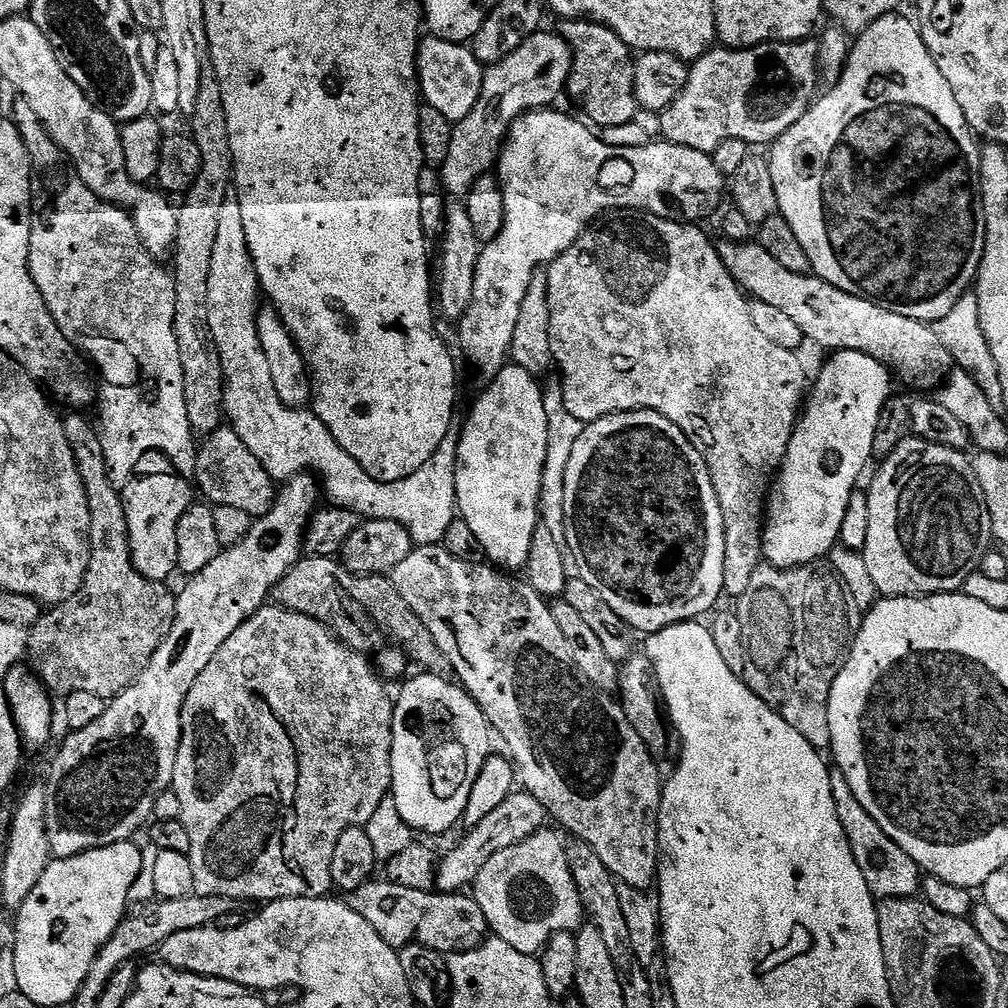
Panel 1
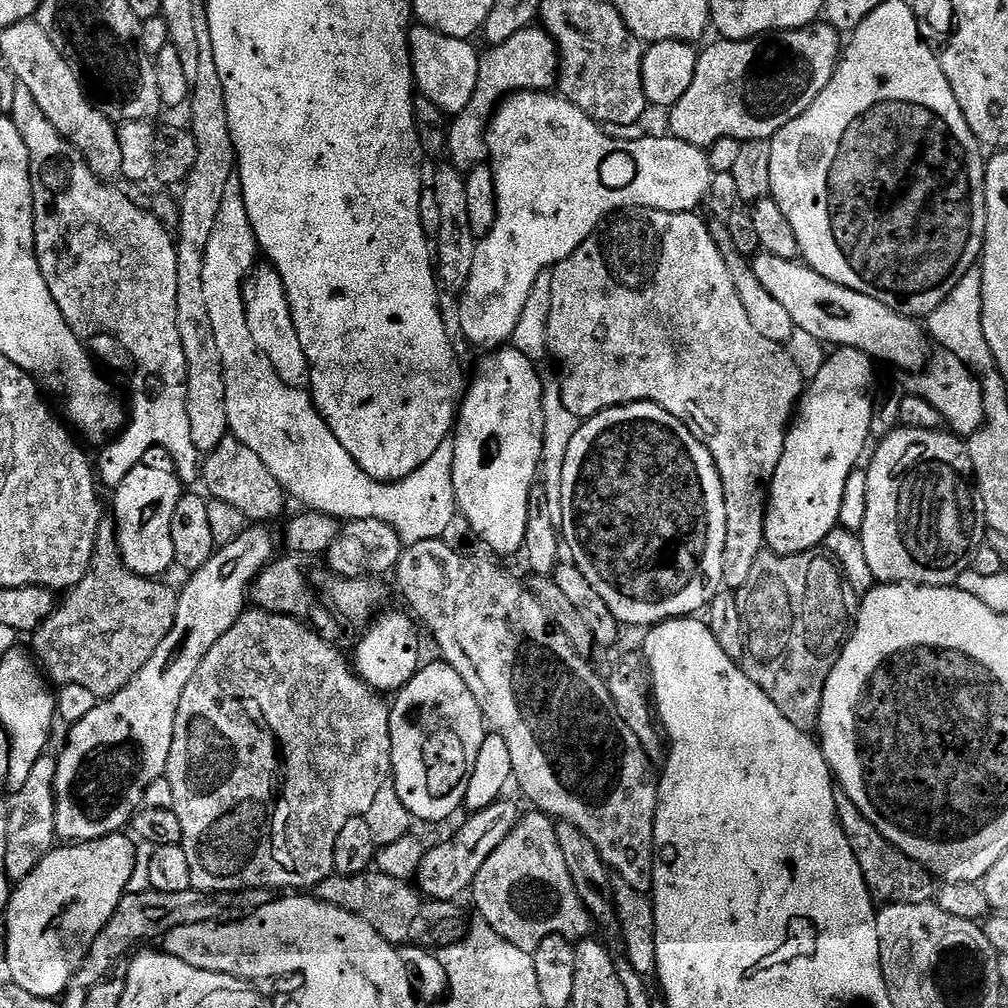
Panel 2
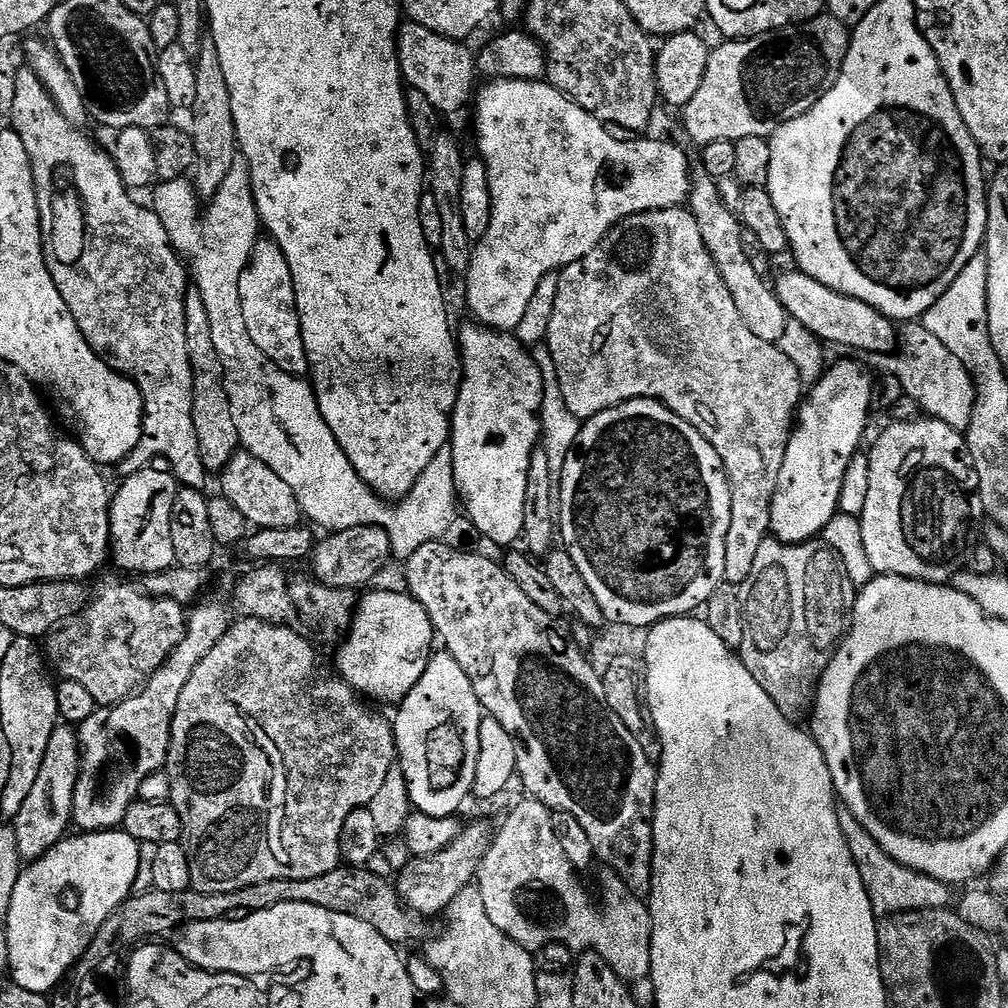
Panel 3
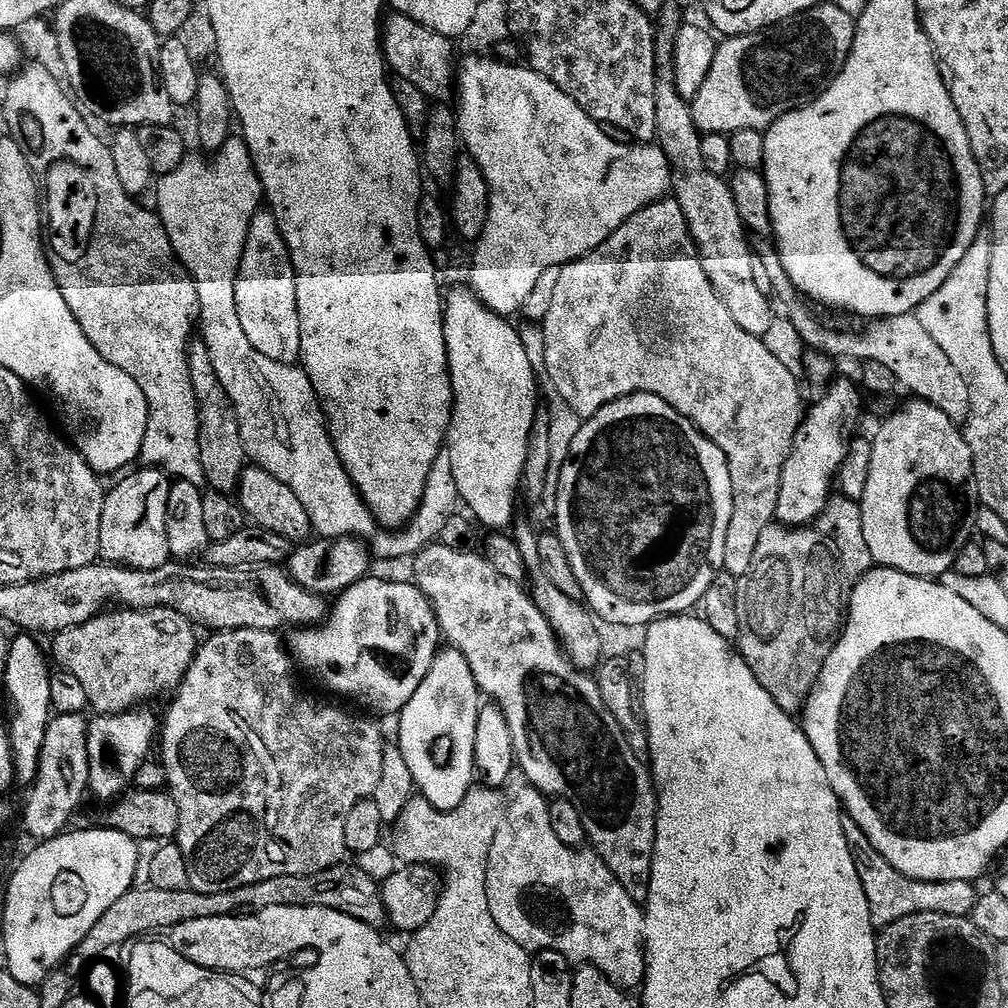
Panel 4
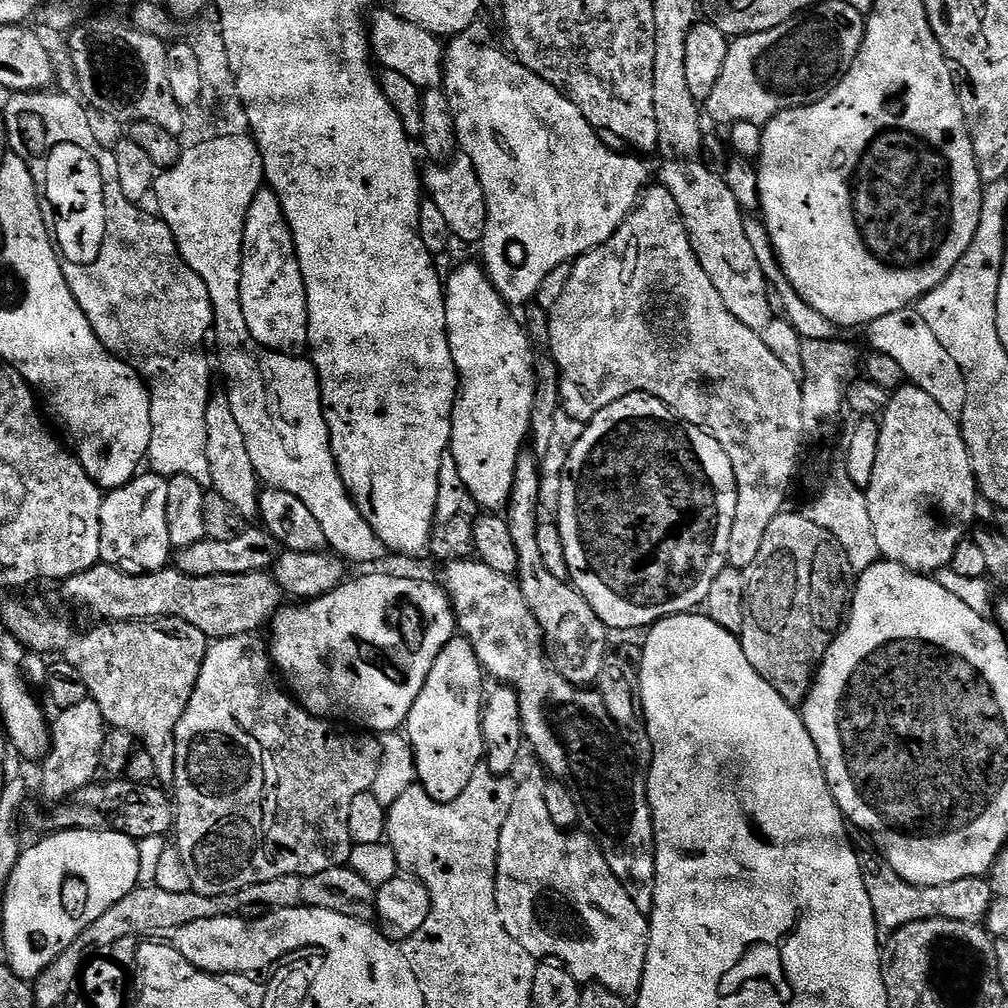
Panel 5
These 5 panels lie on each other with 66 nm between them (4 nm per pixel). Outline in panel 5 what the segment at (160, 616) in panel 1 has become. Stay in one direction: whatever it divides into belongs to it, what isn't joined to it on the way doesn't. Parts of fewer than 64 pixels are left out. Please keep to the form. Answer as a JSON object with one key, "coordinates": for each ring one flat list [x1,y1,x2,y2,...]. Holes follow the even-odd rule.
{"coordinates":[[173,616,163,620,146,620,143,622,104,622,100,628,92,628,85,636,77,635,66,649,66,662,82,674,88,687,88,695,102,710,105,725,113,729,129,732,140,743,143,751,154,758,156,780,168,786,176,779,176,727,190,706,190,698,198,682,202,664,208,653,209,638]]}

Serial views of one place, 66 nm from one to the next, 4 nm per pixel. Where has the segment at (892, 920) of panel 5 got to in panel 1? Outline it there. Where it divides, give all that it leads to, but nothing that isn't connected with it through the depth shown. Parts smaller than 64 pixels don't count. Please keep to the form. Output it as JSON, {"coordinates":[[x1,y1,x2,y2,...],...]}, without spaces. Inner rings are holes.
{"coordinates":[[839,770,832,772,830,790,834,794,834,810,838,810,838,822,842,822,842,830,850,842,850,850,854,854,854,862,858,862,858,870,862,870,862,878,866,878,866,886,870,886,872,895,880,900,906,900,915,897,922,888,922,873,914,858,902,850,889,836,862,810,862,806,850,790,844,776]]}

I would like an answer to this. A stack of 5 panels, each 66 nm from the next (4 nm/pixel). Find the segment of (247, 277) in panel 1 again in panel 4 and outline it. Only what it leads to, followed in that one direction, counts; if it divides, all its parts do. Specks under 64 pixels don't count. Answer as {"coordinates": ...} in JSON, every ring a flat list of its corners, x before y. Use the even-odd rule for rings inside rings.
{"coordinates":[[229,138,221,146,220,151,211,157,211,160,212,164,207,164,206,161,199,160,195,154,192,154,182,162,182,166,178,166,178,170,159,177,154,184,154,193,156,192,154,211,170,238,176,256,188,271,189,276,196,281,196,289,200,298,202,328,204,324,202,339,208,348,210,362,214,362,214,370,236,411,236,421,240,427,247,459,253,465,274,474,274,478,278,478,278,482,286,482,286,486,290,486,290,490,294,490,294,494,298,494,302,506,306,506,306,514,310,514,317,537,337,540,343,536,353,536,355,540,363,540,367,543,377,561,404,560,407,556,415,557,433,542,439,541,440,530,446,526,448,521,450,469,447,463,437,462,433,466,432,479,426,486,420,509,416,511,407,527,403,530,385,530,378,523,338,458,336,447,324,419,324,411,320,408,320,399,316,396,308,373,304,371,303,367,296,364,283,364,274,362,274,358,266,358,266,354,256,350,250,342,250,338,246,338,246,330,242,328,242,318,238,318,236,275,240,272,250,222,262,206,264,188,260,185,252,155,243,139]]}

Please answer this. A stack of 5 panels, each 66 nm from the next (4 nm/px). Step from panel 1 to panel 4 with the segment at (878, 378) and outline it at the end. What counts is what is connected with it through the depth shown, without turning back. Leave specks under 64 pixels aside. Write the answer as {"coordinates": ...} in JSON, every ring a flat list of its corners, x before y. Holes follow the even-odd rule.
{"coordinates":[[837,379,824,400,807,409,796,436,796,445,784,468,783,484,776,507,776,520,790,528,812,526,820,519,834,492,840,467,850,447,848,423,860,412,860,396,848,380]]}

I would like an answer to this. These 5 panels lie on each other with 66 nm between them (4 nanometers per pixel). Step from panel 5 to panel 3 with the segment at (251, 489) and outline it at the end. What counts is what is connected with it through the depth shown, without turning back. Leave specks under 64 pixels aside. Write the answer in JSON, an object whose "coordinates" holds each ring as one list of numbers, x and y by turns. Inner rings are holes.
{"coordinates":[[195,286,184,295,186,324,186,354,190,358,194,390,192,391,192,417,194,434,198,434,198,450,202,466,209,474,219,474,230,458,241,447,238,426,234,426,234,414,230,414,230,398,226,394,224,364,214,350,214,334,210,334,210,314,206,314,206,302]]}

